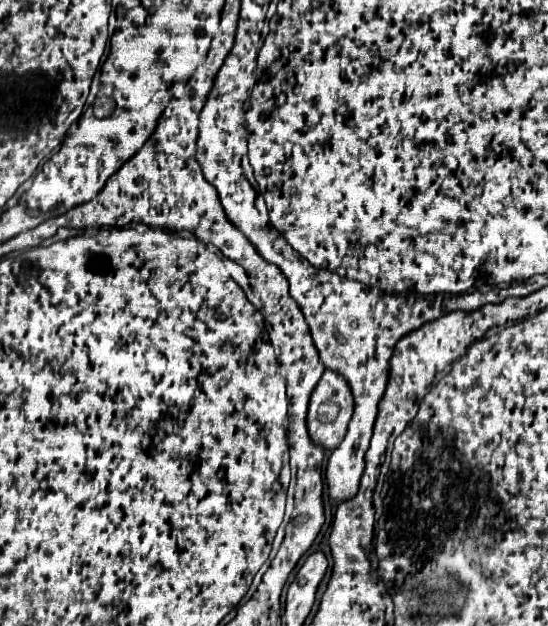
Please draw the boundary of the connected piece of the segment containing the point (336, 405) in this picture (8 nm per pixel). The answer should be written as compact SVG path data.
M324 371L320 383L316 385L316 389L310 397L310 407L308 407L310 439L316 445L320 445L322 449L336 449L342 443L342 437L346 435L348 421L352 417L352 409L354 409L354 401L352 401L352 393L350 393L350 387L346 385L346 381L340 375L336 375L334 371Z

